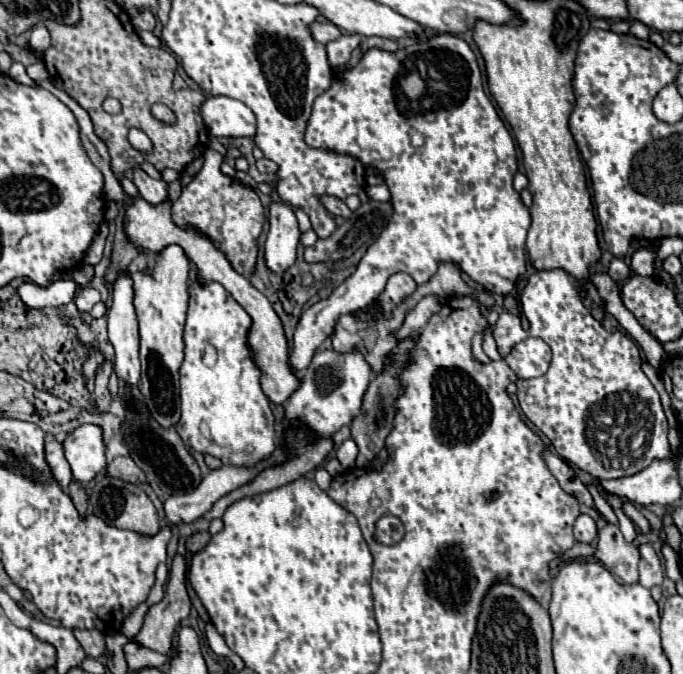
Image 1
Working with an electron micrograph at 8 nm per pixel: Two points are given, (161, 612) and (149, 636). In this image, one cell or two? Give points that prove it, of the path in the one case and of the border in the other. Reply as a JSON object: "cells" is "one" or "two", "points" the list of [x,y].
{"cells":"one","points":[[156,624]]}

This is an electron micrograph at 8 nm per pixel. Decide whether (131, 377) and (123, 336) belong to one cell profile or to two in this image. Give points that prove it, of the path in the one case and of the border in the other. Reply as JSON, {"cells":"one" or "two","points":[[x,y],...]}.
{"cells":"one","points":[[133,369],[128,365]]}

